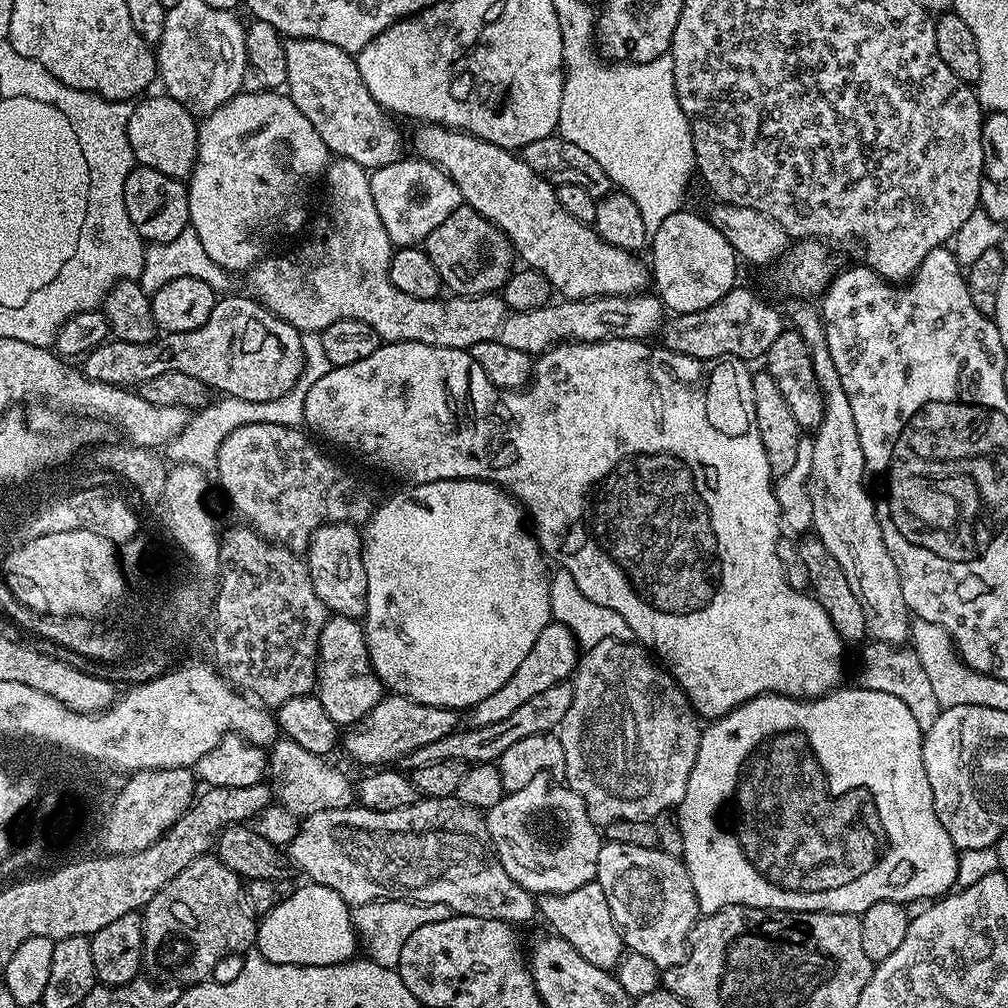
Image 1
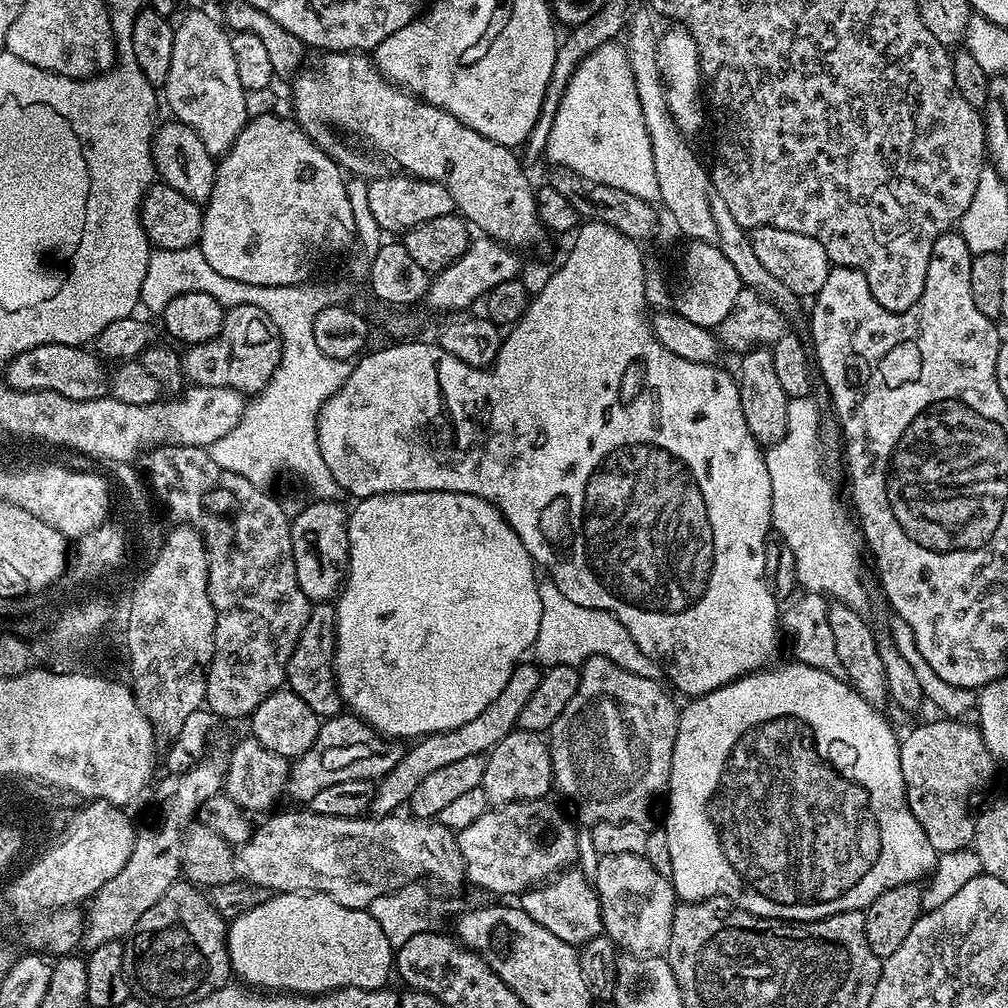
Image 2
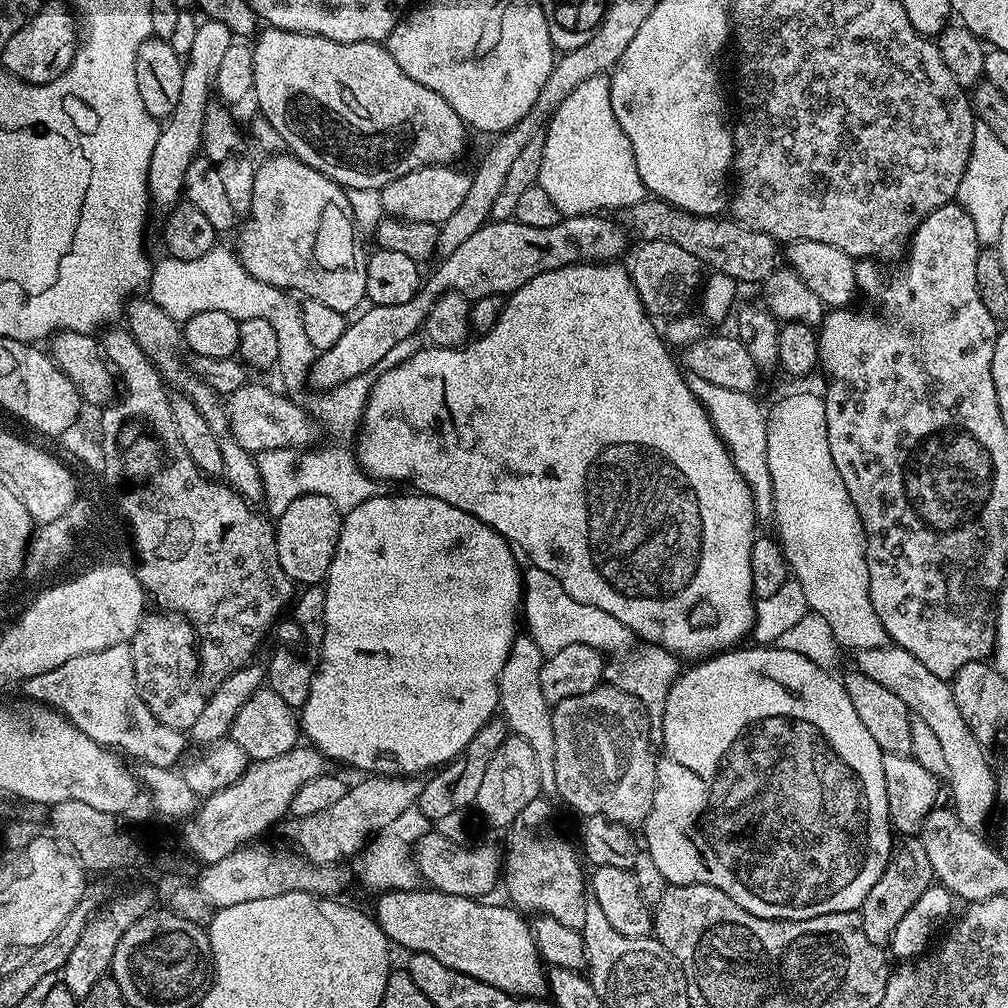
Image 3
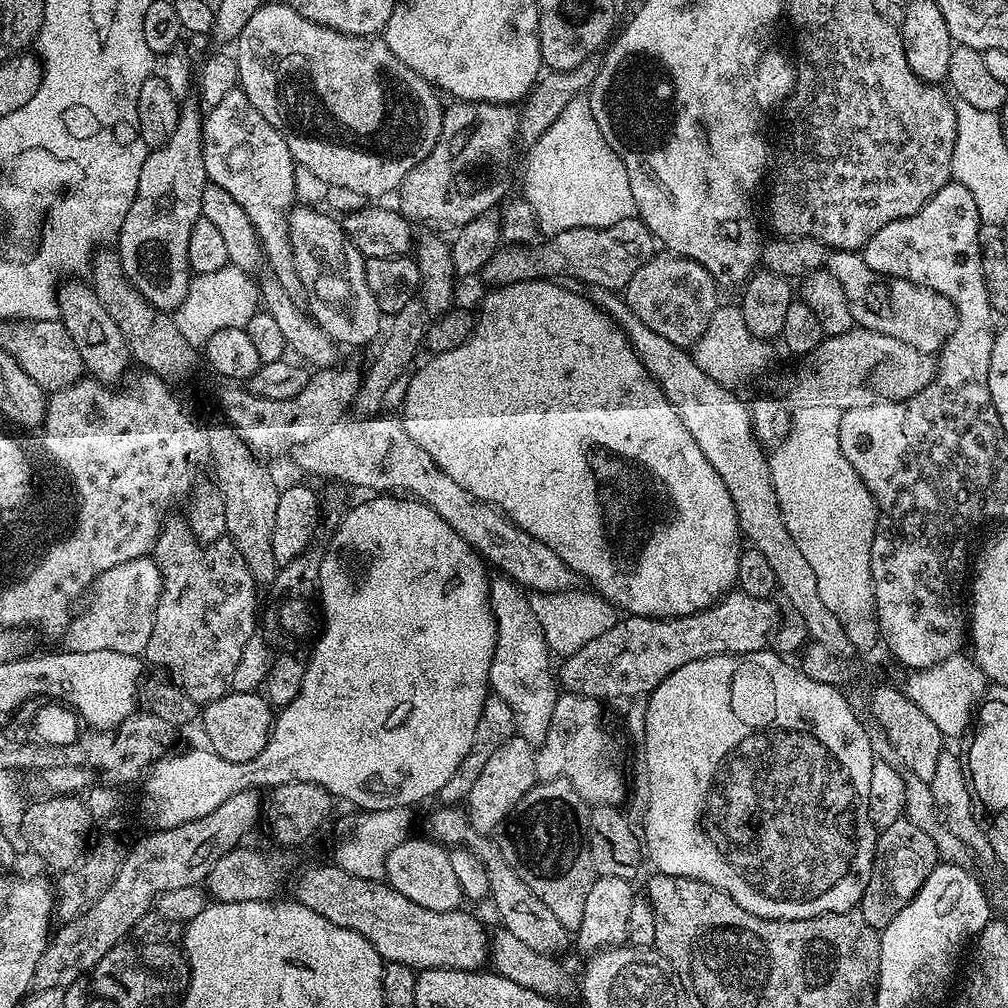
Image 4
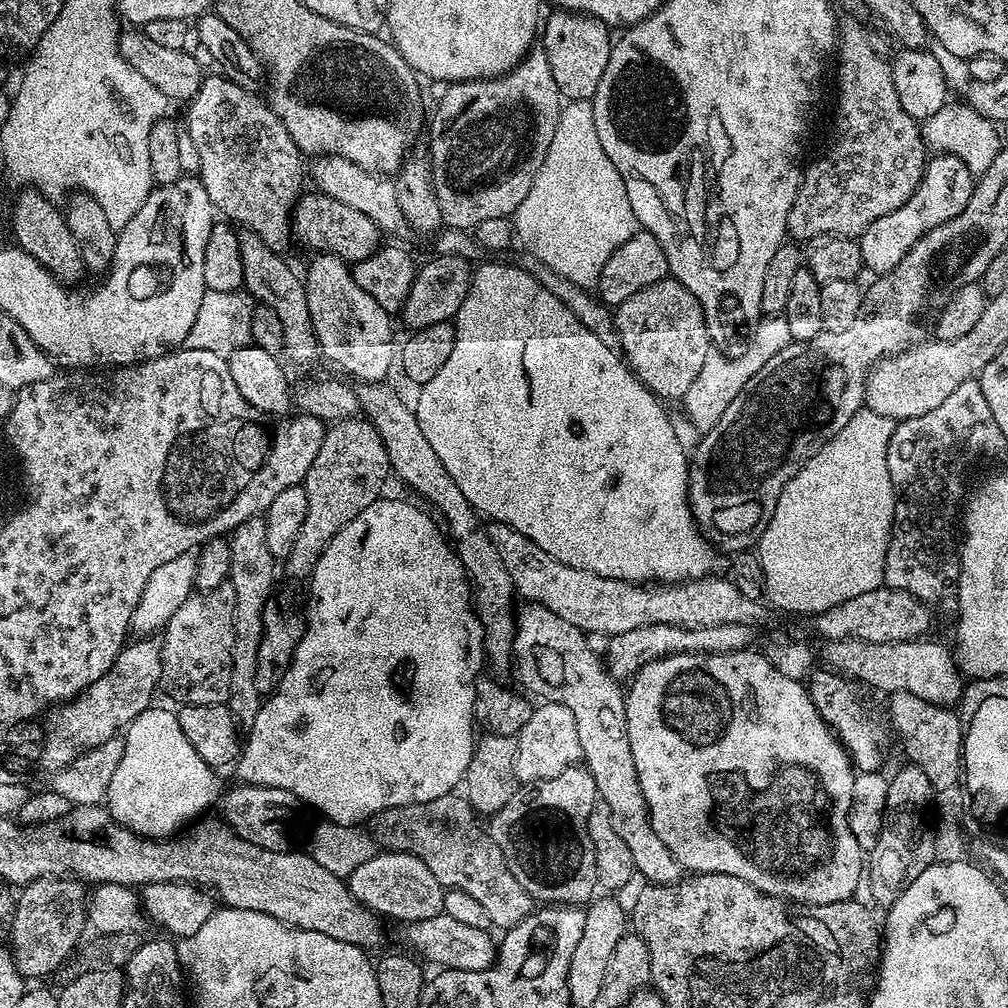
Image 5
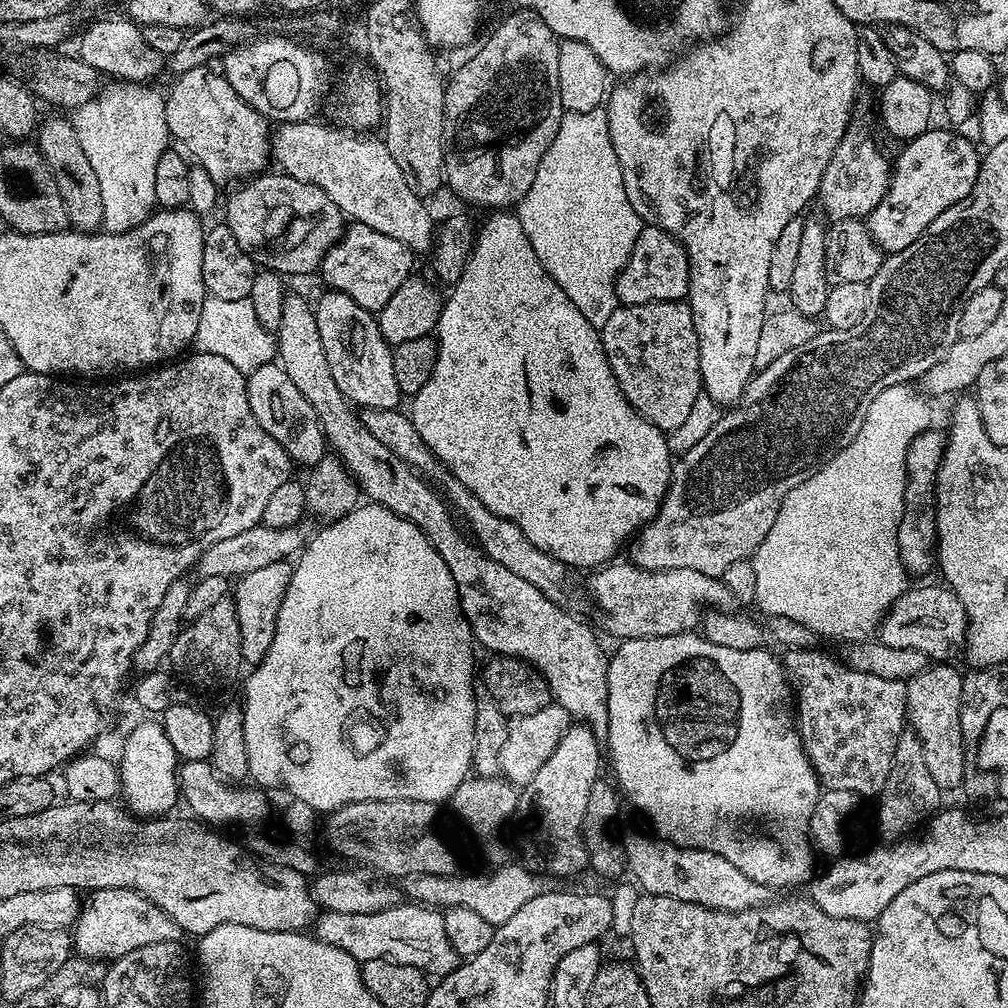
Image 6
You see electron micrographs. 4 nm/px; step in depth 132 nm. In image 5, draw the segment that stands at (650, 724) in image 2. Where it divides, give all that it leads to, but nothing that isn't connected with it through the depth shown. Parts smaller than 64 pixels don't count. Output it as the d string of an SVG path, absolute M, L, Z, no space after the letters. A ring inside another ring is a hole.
M540 702L533 707L530 722L522 726L519 736L516 737L516 778L520 784L533 784L546 778L555 778L562 774L562 770L577 767L583 761L582 742L578 742L578 725L574 722L574 714L566 710L561 704Z

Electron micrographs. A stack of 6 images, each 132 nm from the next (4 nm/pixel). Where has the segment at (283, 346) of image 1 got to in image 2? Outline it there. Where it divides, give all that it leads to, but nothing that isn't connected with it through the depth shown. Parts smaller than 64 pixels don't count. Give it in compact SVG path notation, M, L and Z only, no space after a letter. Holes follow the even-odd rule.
M234 306L227 309L222 322L222 330L210 342L202 342L185 347L182 352L182 363L185 377L196 386L222 386L223 388L233 388L236 392L245 394L258 394L270 382L274 370L280 364L282 354L282 342L274 322L258 310L258 306ZM43 344L34 346L34 350L26 350L7 362L6 383L8 387L16 389L17 392L53 392L62 394L71 400L100 400L106 394L106 368L104 372L104 367L106 367L105 361L97 356L95 351L89 350L87 347Z

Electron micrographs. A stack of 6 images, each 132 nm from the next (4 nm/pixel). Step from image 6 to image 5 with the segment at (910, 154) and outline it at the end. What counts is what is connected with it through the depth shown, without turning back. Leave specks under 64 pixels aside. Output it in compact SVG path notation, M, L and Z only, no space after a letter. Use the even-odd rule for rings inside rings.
M936 154L924 165L924 173L910 198L898 206L898 210L890 210L886 218L878 218L878 222L870 222L870 226L858 238L862 250L862 262L872 274L883 274L894 270L902 258L934 226L942 226L942 222L950 222L966 210L966 202L970 202L974 175L966 168L962 158Z

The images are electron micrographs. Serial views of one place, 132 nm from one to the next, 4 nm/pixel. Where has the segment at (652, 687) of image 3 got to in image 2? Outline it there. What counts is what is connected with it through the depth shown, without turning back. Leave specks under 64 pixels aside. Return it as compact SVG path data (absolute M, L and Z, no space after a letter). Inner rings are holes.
M544 580L539 583L539 601L542 602L542 617L538 628L538 638L534 645L537 661L545 667L554 665L582 666L590 657L610 658L616 665L630 670L640 677L659 677L659 663L638 649L615 615L608 609L578 606L563 594L555 583Z

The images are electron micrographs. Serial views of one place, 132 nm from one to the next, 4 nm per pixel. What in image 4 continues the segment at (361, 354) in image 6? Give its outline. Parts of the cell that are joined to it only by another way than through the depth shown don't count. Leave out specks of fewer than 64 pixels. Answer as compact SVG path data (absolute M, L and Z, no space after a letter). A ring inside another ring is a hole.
M296 206L288 214L288 233L294 270L306 286L310 315L324 333L344 344L368 344L379 334L381 315L370 286L366 286L365 256L344 235L339 219L320 212L319 207Z

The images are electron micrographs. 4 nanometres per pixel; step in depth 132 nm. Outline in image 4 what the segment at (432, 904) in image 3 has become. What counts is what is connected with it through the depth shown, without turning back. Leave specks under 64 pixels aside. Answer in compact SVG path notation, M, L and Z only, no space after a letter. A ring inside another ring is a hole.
M334 862L306 869L296 880L294 899L334 922L334 926L362 934L389 964L405 964L413 970L453 968L475 972L490 960L489 933L484 933L483 926L470 913L426 910L426 906L398 894L387 882L354 878Z

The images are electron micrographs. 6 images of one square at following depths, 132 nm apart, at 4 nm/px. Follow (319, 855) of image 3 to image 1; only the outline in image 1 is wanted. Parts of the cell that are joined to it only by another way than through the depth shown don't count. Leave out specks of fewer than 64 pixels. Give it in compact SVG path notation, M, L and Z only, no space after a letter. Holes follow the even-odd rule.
M557 622L548 623L542 634L538 634L538 642L530 646L530 654L526 654L526 658L522 658L522 663L518 665L518 670L510 674L510 682L506 682L502 690L494 690L494 694L482 698L482 702L478 702L470 709L467 713L467 727L494 726L494 722L502 722L502 718L510 718L510 714L514 714L514 710L518 710L522 702L530 702L534 694L542 694L542 690L547 690L550 686L565 683L575 673L581 655L576 636L566 625Z

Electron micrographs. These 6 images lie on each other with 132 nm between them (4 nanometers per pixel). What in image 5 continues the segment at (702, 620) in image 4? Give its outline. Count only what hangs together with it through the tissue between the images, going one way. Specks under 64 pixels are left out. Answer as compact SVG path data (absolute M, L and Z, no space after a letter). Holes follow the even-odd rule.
M881 586L858 598L850 598L825 612L811 617L812 628L821 636L821 641L861 640L862 642L896 643L903 640L919 640L927 637L929 605L908 592ZM655 624L628 630L626 634L611 637L606 653L608 673L615 680L631 681L650 662L661 660L663 656L673 656L683 652L743 652L752 640L753 625L750 624L719 624L705 628L683 628L673 624Z

